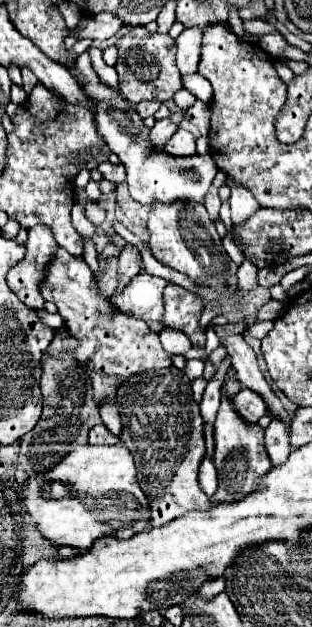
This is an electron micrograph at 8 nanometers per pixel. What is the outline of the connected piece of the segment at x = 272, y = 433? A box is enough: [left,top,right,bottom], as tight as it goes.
[264,419,292,465]

